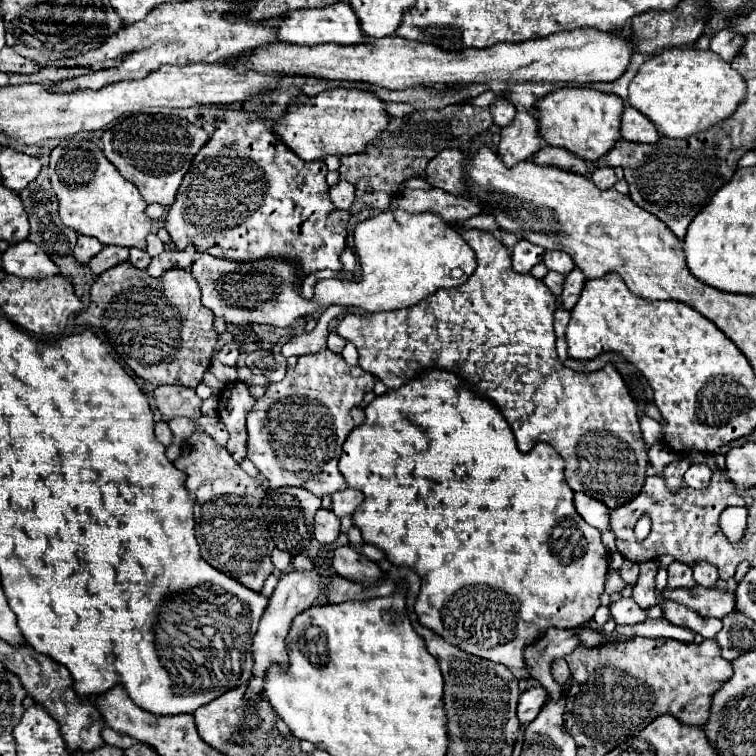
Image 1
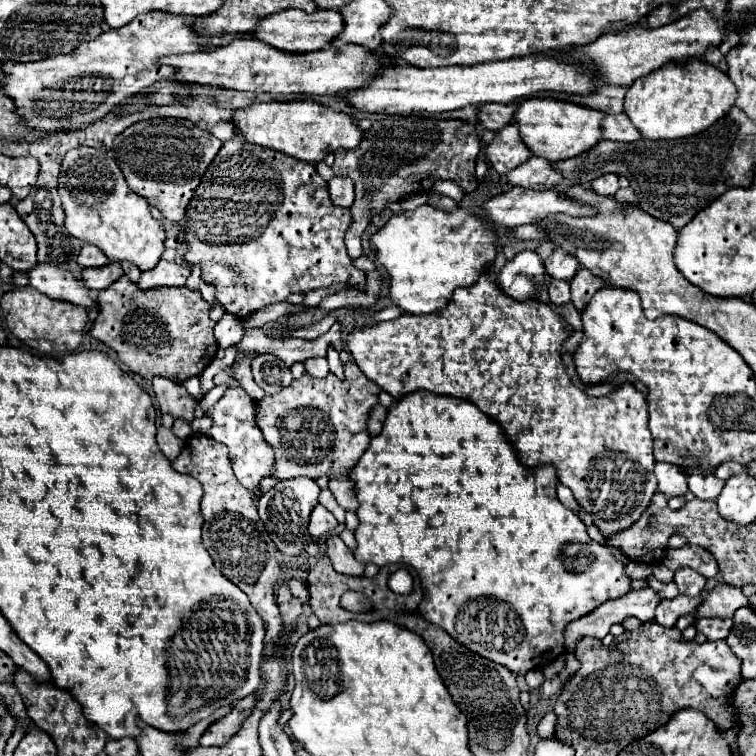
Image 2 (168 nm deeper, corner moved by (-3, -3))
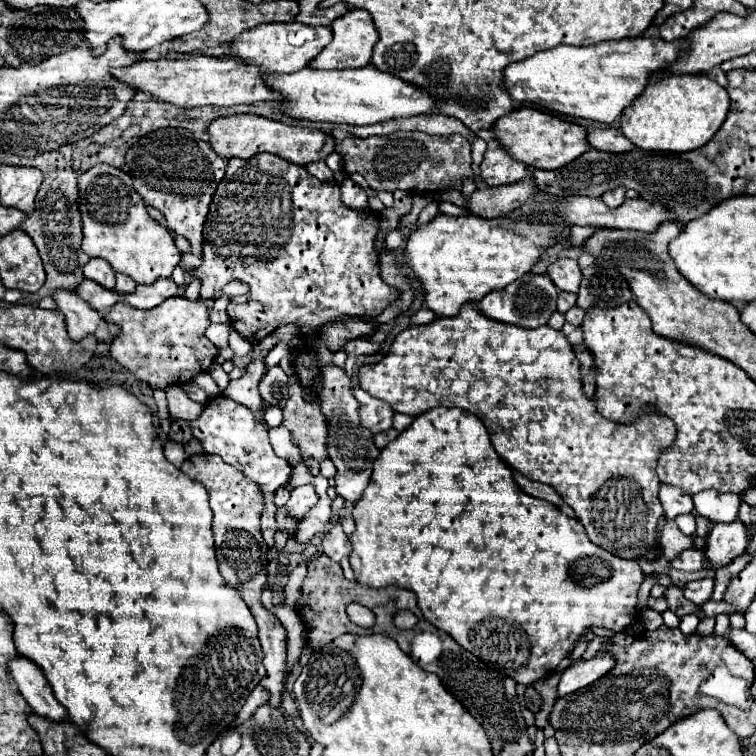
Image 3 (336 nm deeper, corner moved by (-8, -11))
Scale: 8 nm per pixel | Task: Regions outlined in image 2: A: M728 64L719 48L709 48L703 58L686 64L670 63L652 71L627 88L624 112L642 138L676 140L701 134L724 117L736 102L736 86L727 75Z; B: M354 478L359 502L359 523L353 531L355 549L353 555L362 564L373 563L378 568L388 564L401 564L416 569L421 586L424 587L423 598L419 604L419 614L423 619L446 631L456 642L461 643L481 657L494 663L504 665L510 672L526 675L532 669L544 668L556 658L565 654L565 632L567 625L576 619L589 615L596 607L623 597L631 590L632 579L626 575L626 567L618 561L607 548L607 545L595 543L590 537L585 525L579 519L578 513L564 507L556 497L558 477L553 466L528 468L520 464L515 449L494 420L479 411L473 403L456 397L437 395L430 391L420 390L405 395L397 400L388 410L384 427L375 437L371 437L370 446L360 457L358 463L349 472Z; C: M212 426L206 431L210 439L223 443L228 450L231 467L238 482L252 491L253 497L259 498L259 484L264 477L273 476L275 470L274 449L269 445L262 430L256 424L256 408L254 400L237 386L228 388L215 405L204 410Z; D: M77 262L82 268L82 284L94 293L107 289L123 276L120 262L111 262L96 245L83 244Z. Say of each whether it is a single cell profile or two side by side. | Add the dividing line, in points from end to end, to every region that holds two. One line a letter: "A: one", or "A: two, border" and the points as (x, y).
A: two, border (702, 59), (714, 66), (726, 74)
B: one
C: one
D: two, border (111, 262), (104, 266), (82, 269)

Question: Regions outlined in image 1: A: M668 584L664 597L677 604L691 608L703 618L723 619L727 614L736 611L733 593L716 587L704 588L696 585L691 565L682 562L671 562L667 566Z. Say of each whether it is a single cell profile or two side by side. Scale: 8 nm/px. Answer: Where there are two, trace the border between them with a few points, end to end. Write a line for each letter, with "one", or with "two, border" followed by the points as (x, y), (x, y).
A: two, border (696, 585), (690, 588), (678, 587), (671, 589), (667, 587)

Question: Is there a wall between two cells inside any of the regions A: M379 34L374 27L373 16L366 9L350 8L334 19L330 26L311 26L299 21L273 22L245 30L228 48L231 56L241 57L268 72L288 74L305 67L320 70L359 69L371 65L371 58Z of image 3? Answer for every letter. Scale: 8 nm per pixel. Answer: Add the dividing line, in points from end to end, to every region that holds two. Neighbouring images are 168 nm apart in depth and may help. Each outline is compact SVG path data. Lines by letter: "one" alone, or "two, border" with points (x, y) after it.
A: two, border (330, 25), (333, 35), (332, 39), (312, 59), (309, 63), (310, 65)

